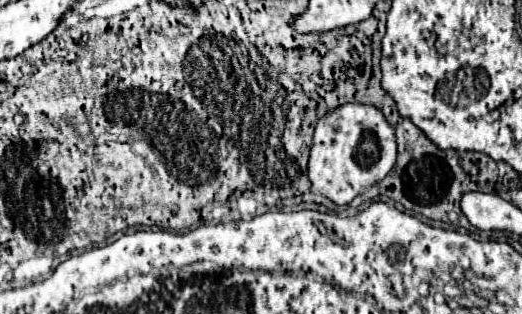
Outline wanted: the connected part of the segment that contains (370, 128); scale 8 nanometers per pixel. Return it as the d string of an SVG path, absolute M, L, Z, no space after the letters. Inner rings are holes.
M342 104L324 114L314 130L308 178L312 190L338 206L352 202L364 188L382 180L396 164L396 130L380 108L370 104Z

